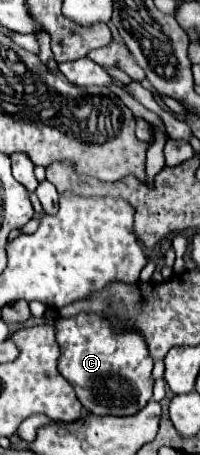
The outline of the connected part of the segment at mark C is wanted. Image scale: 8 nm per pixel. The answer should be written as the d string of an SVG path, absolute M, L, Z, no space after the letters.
M90 314L56 318L54 328L62 350L58 370L74 386L84 410L90 410L96 416L132 416L146 406L152 398L154 362L138 332L114 334L106 320Z

